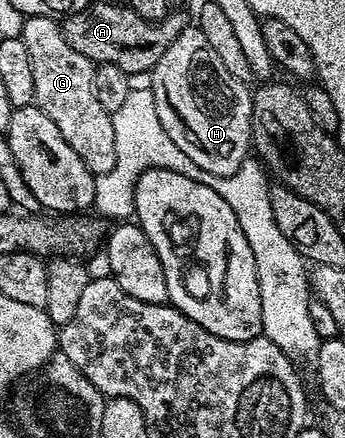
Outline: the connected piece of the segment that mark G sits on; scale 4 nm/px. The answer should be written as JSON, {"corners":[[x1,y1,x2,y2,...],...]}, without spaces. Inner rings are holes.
{"corners":[[28,16,23,21,25,50,29,53,29,63,33,66,33,90,35,104,61,130,61,138,73,146,77,158,94,176,108,174,116,165,116,139,113,132,112,113,97,102,93,90,95,65,85,54,73,50,65,42,60,21,54,16]]}

